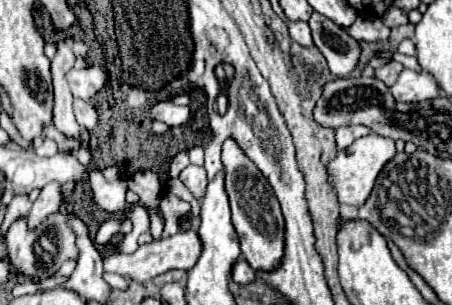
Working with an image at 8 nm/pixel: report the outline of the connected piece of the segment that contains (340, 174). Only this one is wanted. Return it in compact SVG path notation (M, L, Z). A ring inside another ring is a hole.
M365 135L361 139L355 139L351 147L345 151L339 151L335 159L329 163L329 181L335 187L339 195L339 203L347 203L353 207L361 207L367 201L367 195L371 195L371 189L377 181L379 171L395 157L395 143L393 139L381 137L381 135Z

